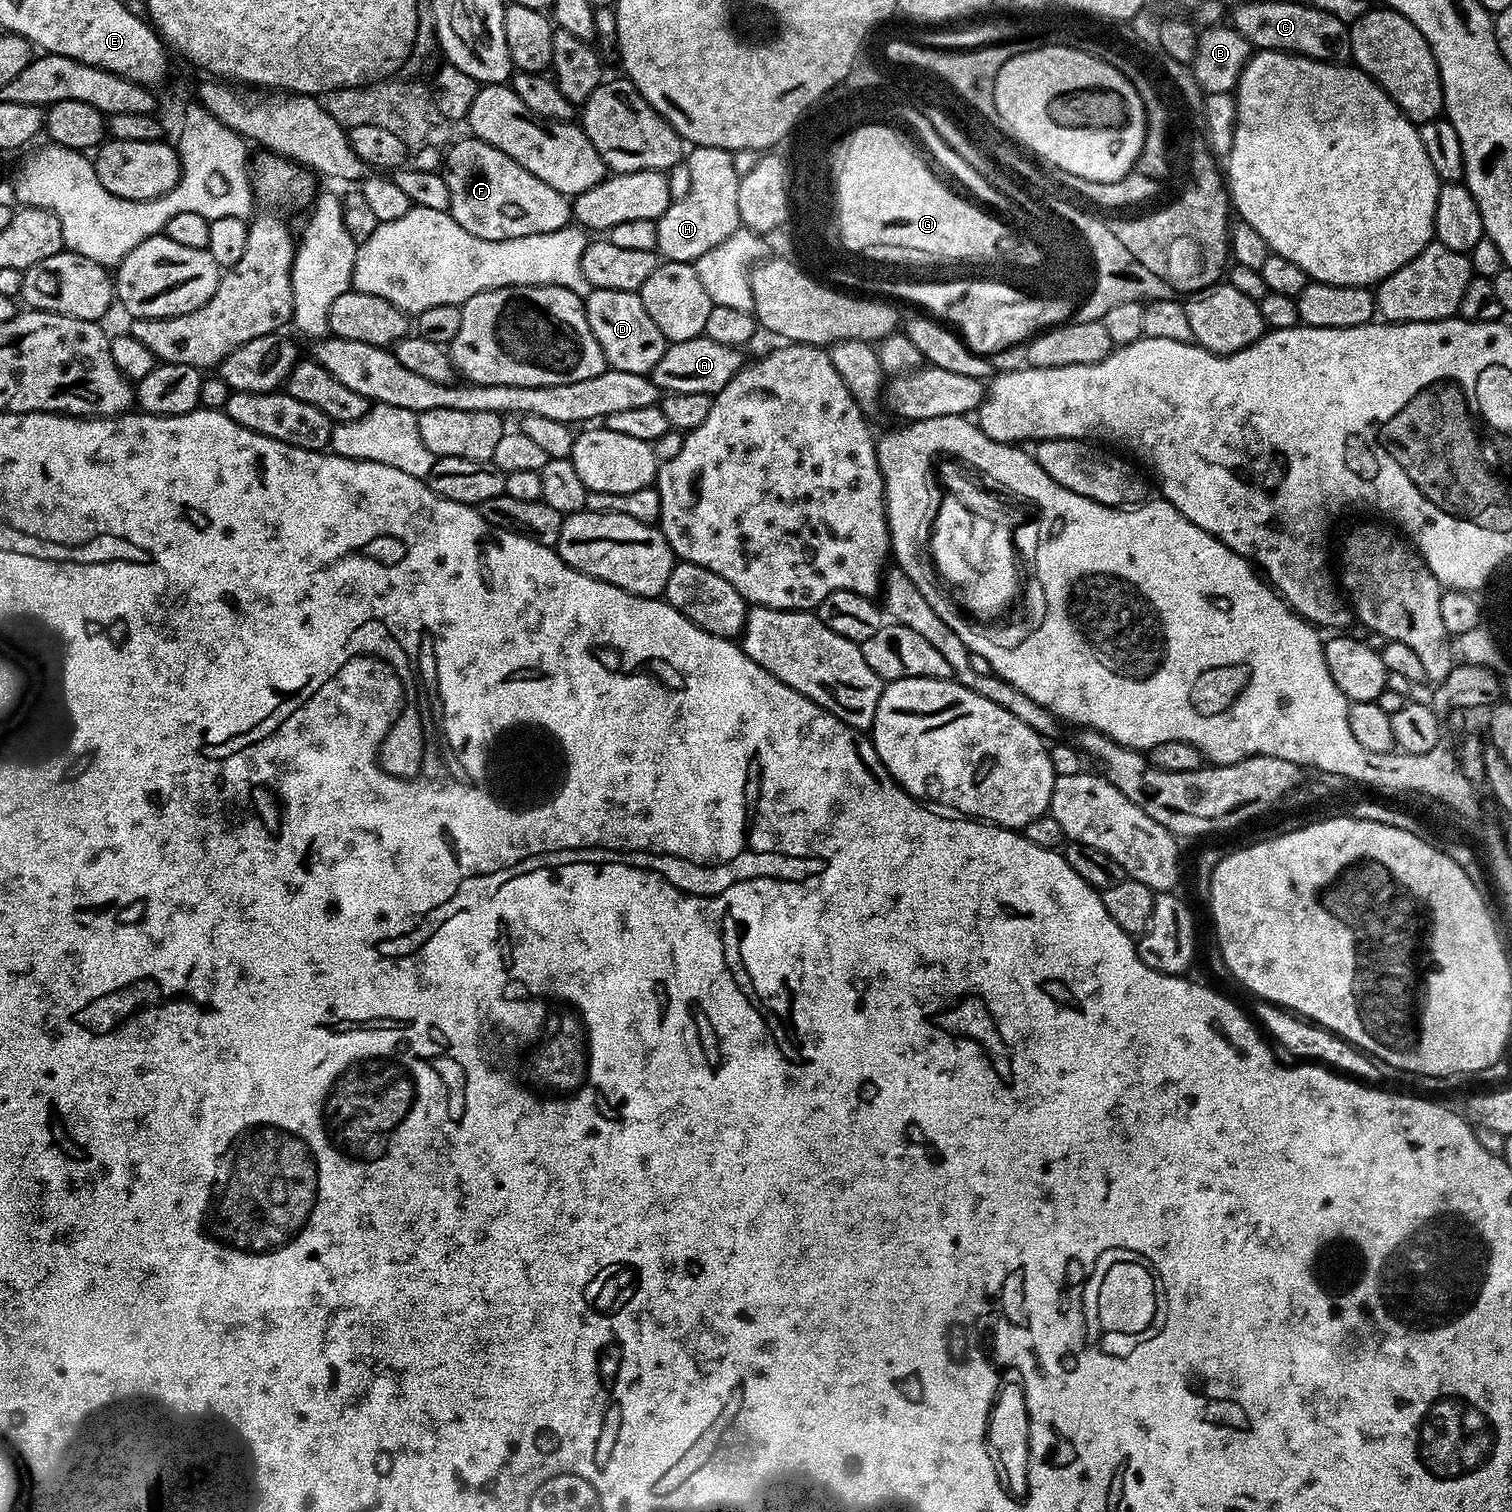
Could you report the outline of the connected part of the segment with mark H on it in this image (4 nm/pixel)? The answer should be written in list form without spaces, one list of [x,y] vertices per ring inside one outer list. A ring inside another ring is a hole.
[[[693,147],[687,153],[686,162],[690,166],[690,190],[686,198],[674,200],[666,214],[662,214],[656,221],[656,252],[665,261],[677,260],[690,264],[702,258],[706,250],[714,250],[718,242],[726,242],[730,234],[741,228],[738,214],[738,186],[741,177],[738,170],[734,170],[734,158],[727,148]]]

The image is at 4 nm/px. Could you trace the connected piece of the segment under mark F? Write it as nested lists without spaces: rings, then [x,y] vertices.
[[[467,139],[458,141],[449,152],[445,151],[442,156],[442,175],[446,186],[450,189],[448,212],[456,219],[458,226],[462,226],[462,230],[470,230],[470,234],[487,240],[509,240],[510,238],[526,238],[530,234],[550,234],[554,230],[569,227],[573,219],[569,197],[554,190],[554,186],[546,186],[542,178],[518,166],[514,158],[490,146],[485,140]]]

